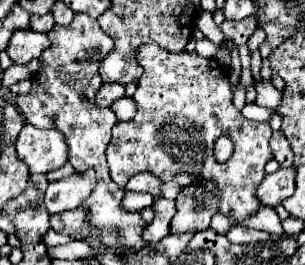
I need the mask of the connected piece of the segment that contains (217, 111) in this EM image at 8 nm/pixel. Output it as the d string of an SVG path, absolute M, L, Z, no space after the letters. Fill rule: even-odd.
M146 44L138 48L136 54L138 64L144 68L144 74L138 80L134 102L136 102L136 114L130 122L118 122L112 130L112 142L106 150L110 174L112 180L124 188L124 184L140 172L152 172L162 182L178 182L180 186L194 184L194 168L200 168L200 176L204 180L214 180L218 186L220 196L220 212L230 218L232 224L238 224L252 216L260 202L254 196L258 184L264 178L264 166L268 160L272 160L268 140L272 136L270 124L264 122L250 122L242 116L240 110L232 104L232 84L228 78L228 72L224 66L220 66L216 60L208 60L198 56L196 52L178 52L170 54L162 50L158 44ZM218 136L228 136L234 144L234 154L228 162L218 164L214 160L214 142Z

